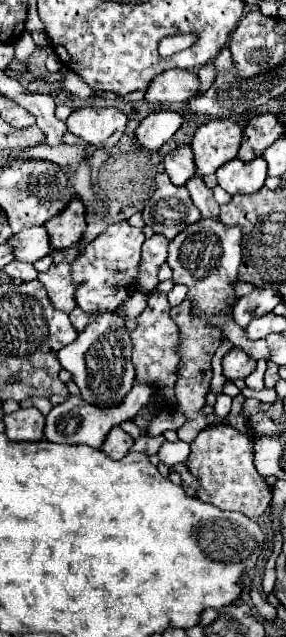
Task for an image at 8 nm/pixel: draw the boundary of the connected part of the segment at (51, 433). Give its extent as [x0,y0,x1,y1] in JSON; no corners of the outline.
[44,381,152,449]

